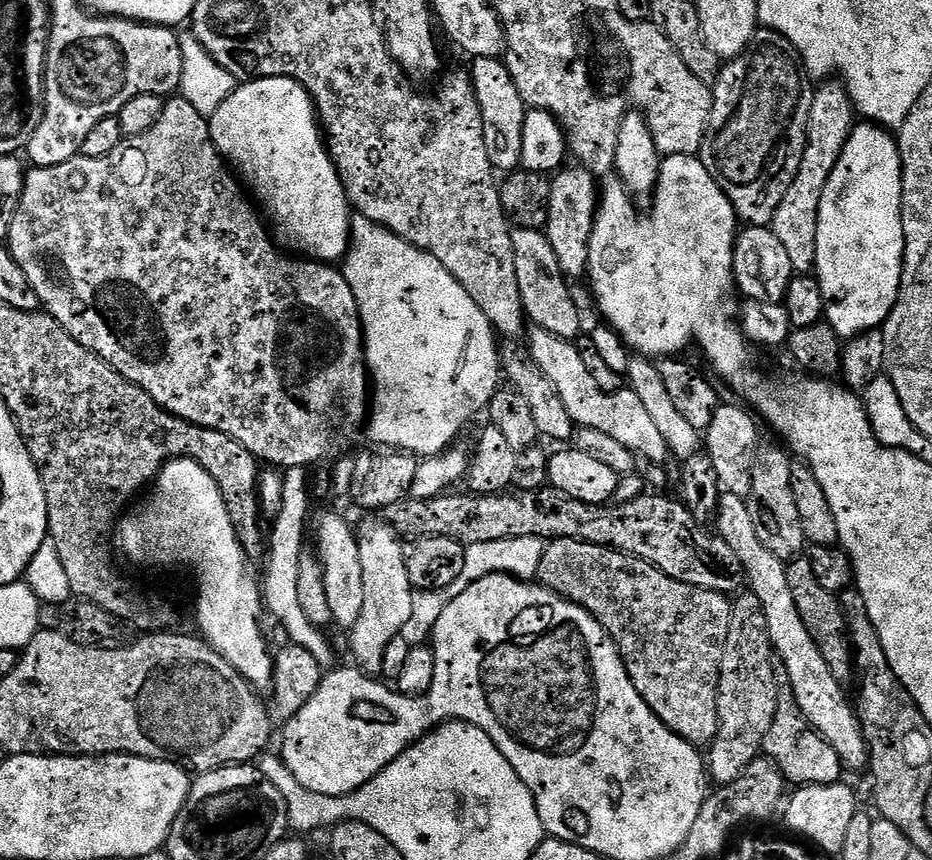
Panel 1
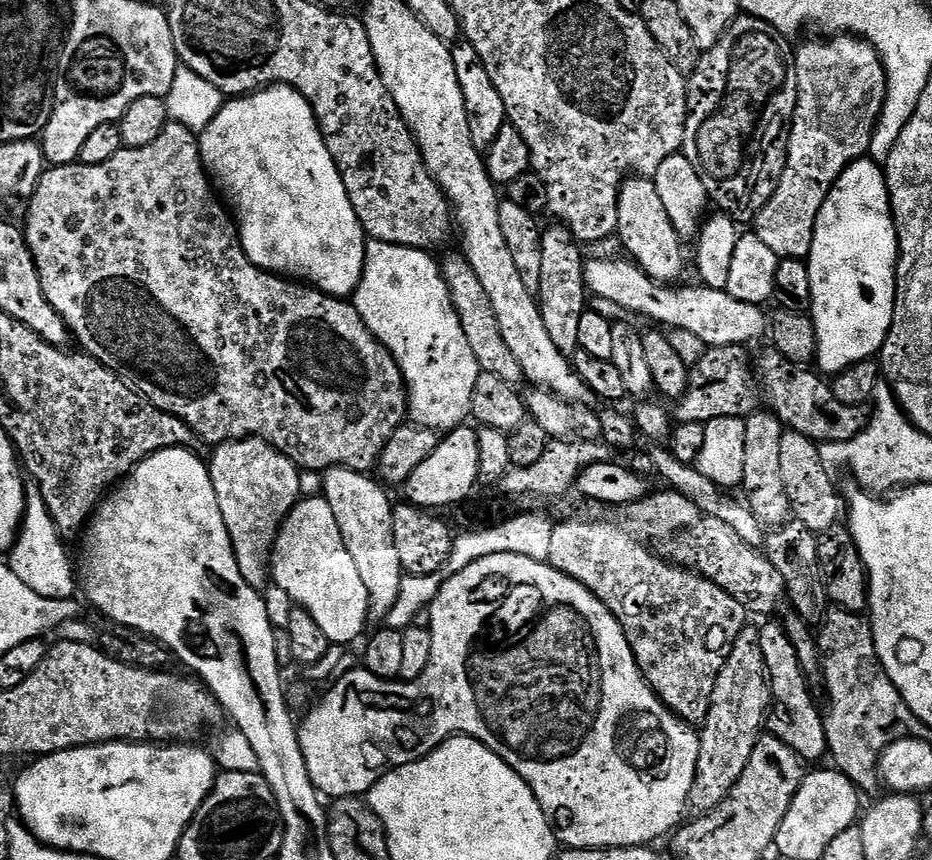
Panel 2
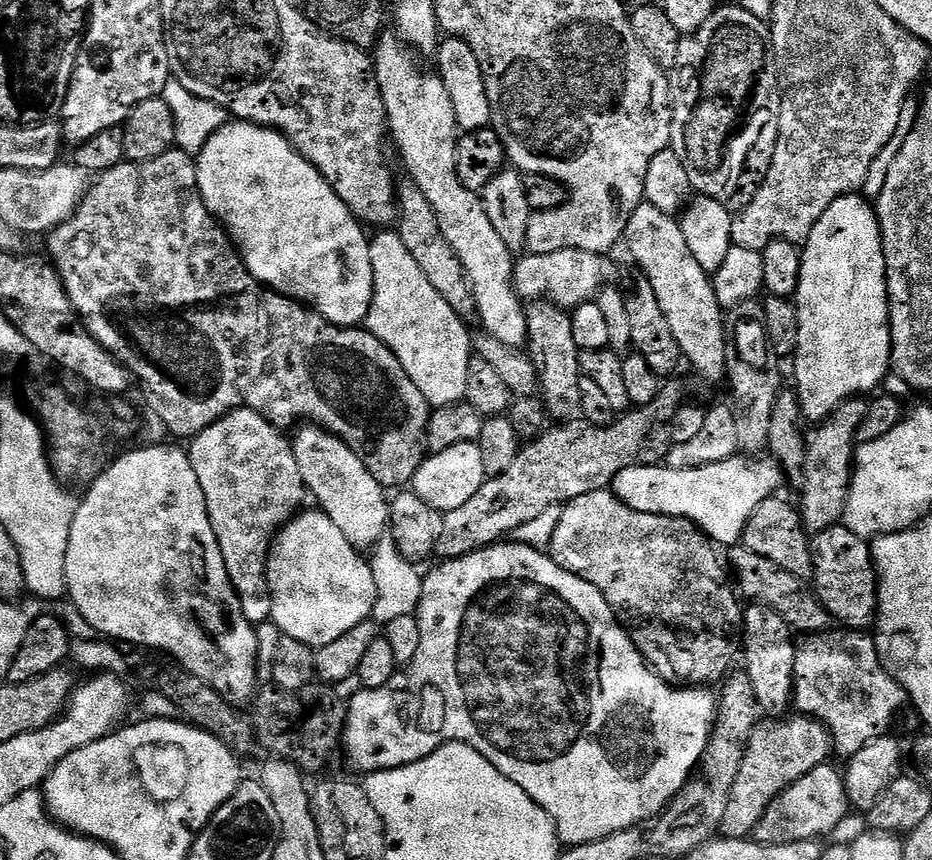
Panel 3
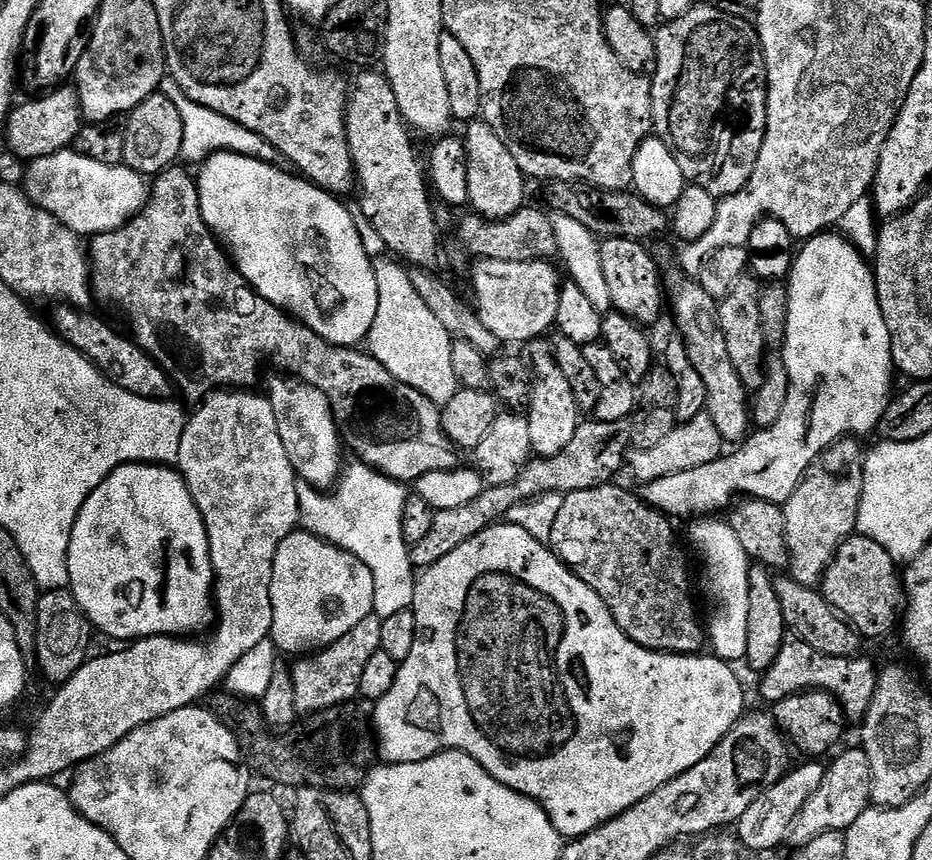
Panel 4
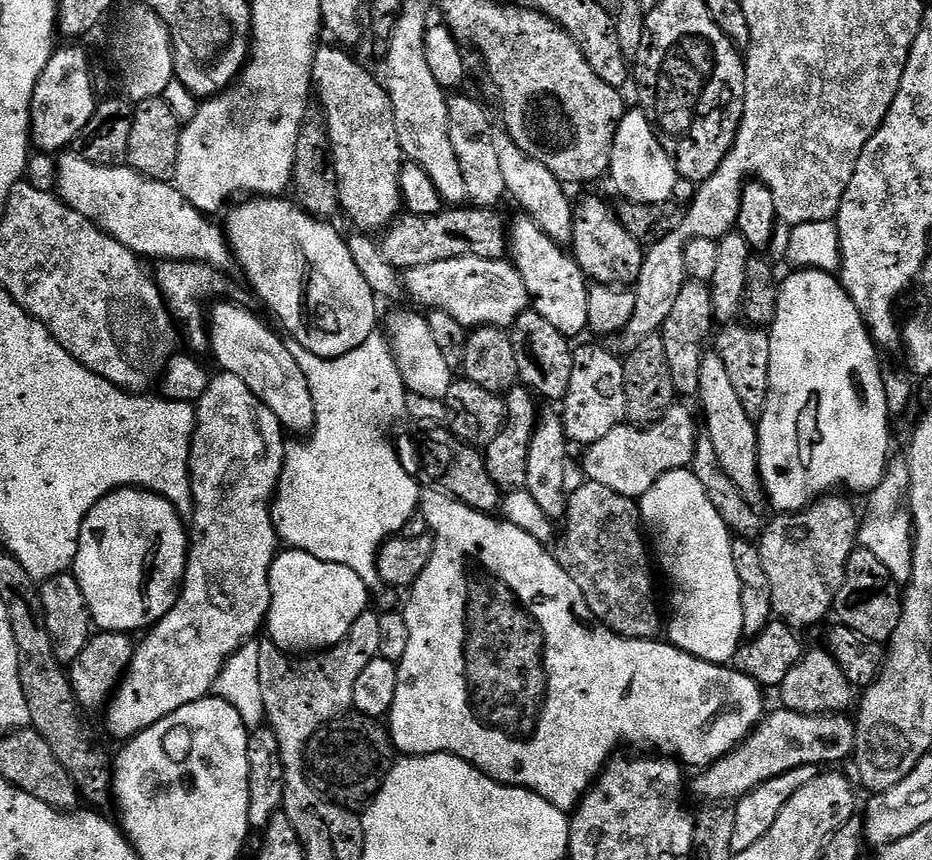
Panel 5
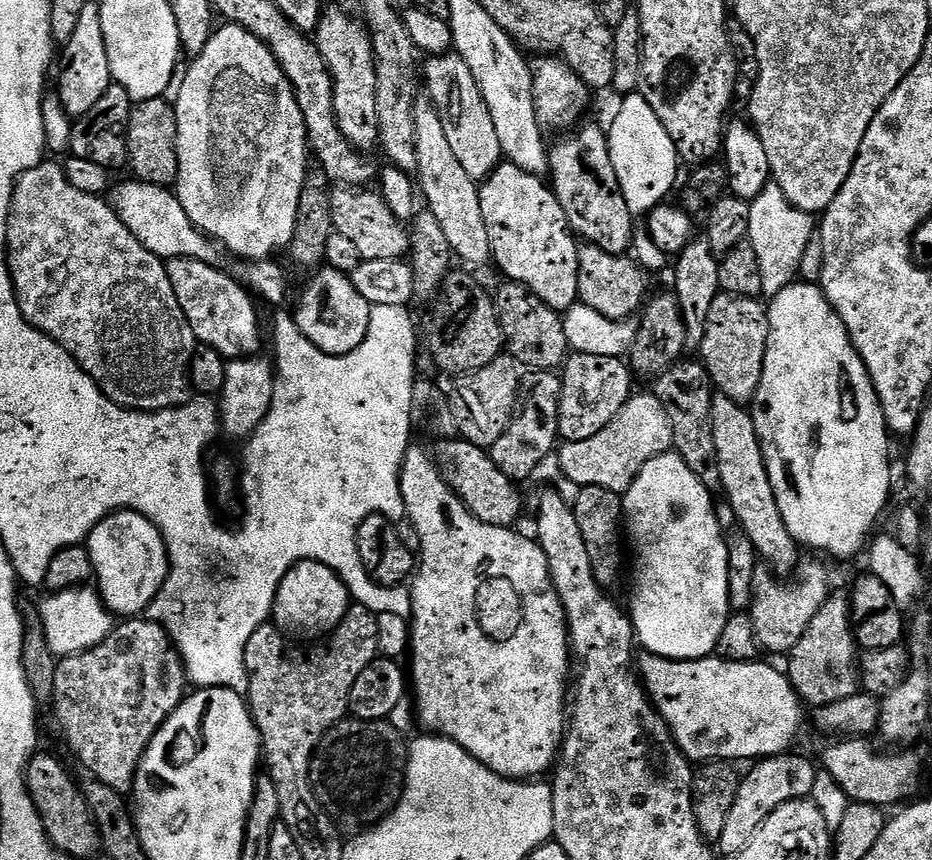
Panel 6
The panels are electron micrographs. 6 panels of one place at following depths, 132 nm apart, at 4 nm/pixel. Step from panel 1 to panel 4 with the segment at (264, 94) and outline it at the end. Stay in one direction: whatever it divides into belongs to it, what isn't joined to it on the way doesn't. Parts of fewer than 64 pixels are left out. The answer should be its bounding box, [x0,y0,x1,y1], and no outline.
[195,152,378,348]

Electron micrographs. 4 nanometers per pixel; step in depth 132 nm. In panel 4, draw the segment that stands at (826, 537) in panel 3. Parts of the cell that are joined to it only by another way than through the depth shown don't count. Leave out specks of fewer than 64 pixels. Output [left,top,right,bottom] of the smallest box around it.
[822,534,906,640]

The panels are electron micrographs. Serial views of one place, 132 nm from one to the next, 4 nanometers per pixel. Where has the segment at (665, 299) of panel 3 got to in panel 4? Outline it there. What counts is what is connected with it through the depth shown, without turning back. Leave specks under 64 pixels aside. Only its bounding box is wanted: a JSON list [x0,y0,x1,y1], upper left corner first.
[672,278,750,446]

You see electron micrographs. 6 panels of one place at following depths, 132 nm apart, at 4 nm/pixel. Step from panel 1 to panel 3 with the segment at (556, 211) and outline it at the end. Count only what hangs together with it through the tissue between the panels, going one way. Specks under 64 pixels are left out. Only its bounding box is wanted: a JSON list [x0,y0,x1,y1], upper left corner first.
[526,302,581,422]

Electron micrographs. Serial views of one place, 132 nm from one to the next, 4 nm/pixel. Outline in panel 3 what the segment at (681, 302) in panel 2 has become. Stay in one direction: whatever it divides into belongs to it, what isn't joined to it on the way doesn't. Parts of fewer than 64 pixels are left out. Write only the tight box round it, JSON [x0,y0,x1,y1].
[512,250,613,310]

